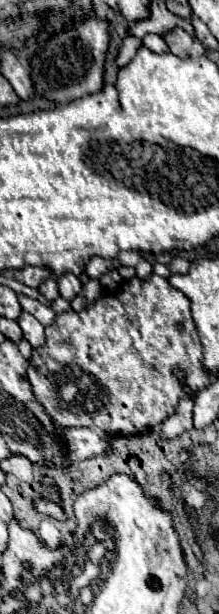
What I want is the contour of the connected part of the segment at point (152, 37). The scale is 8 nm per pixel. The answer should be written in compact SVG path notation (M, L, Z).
M147 34L147 36L143 38L143 44L145 44L151 52L155 52L155 54L167 52L167 44L165 44L165 40L163 40L159 34Z

